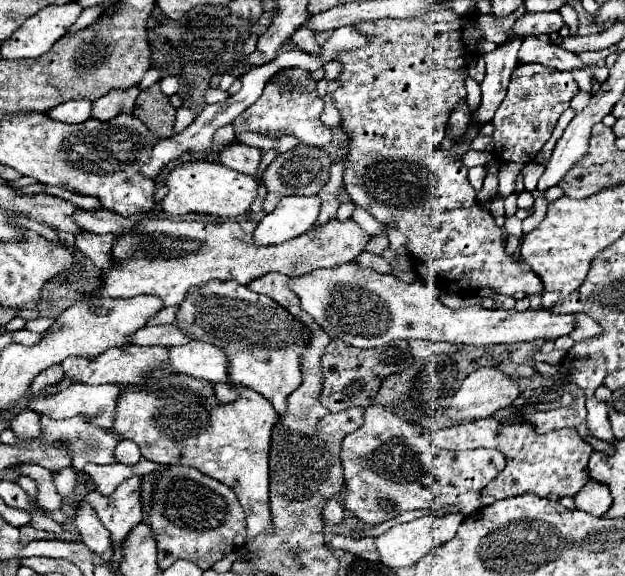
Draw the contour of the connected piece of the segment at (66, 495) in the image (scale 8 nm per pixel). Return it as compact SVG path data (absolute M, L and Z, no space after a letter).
M69 467L67 469L61 469L57 473L53 473L53 479L55 479L55 485L57 485L57 491L64 500L74 507L79 505L80 501L74 501L75 491L77 491L77 477L75 477L75 471L71 471Z

